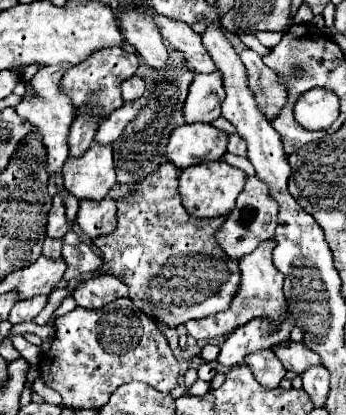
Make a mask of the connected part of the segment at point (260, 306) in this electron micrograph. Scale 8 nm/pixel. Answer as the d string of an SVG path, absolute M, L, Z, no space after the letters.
M269 238L269 242L261 242L261 246L257 246L257 250L253 250L253 254L245 254L245 258L239 260L239 268L241 268L241 286L239 292L235 294L231 306L223 312L217 312L209 318L203 320L193 320L193 322L185 322L187 334L199 340L207 340L207 338L215 338L227 332L233 332L235 328L247 324L253 318L271 318L275 324L275 328L285 320L287 316L287 302L283 296L283 274L277 270L277 266L273 266L273 246L277 246L275 238Z

